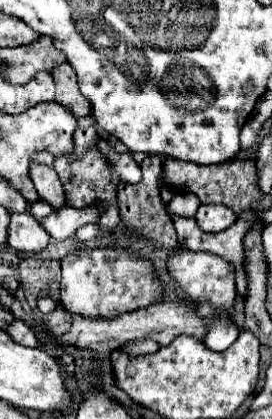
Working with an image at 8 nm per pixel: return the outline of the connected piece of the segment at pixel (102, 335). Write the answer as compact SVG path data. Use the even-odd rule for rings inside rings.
M171 301L171 303L155 303L155 305L149 305L145 309L123 313L115 319L73 317L73 327L69 329L69 333L63 335L61 339L55 339L55 343L89 347L93 351L113 351L113 349L129 343L129 341L135 341L135 339L153 339L153 341L157 341L159 345L165 347L179 333L201 339L205 335L205 327L203 327L203 321L193 313L193 307L189 303Z

